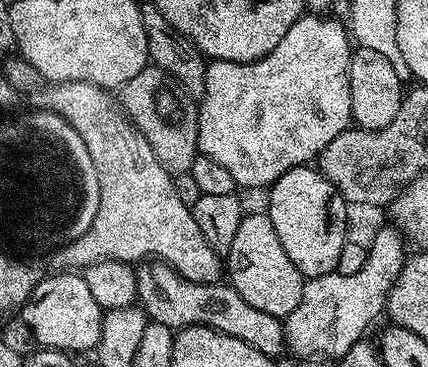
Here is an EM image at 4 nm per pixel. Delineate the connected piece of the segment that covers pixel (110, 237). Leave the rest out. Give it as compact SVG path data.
M54 82L42 87L27 99L28 105L34 110L50 110L67 120L67 124L79 132L83 144L87 144L87 152L91 152L95 173L99 176L99 212L95 212L91 228L58 250L51 259L52 265L57 265L54 266L57 268L84 268L102 260L137 264L152 256L168 266L174 266L187 280L216 283L220 279L217 277L223 274L222 255L216 254L211 244L203 240L203 232L199 232L199 224L195 224L191 207L175 196L173 175L163 168L163 164L159 164L155 152L151 152L151 144L147 144L147 140L143 140L141 133L134 128L118 99L103 87L86 82Z

